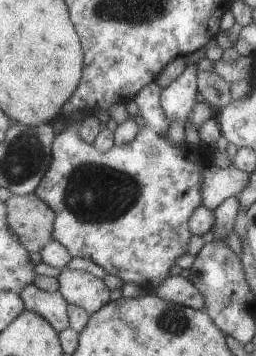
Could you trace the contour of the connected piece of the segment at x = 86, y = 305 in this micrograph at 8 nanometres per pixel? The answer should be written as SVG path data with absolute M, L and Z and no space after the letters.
M64 268L57 282L58 291L67 303L81 307L86 313L98 311L110 301L110 292L104 282L85 271Z

